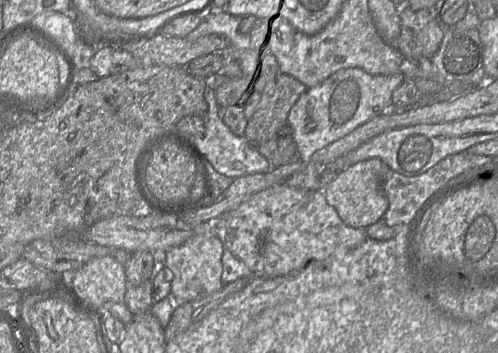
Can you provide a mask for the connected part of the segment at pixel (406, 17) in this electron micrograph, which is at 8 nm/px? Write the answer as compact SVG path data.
M400 9L400 35L393 45L403 56L431 58L439 49L444 32L433 10Z

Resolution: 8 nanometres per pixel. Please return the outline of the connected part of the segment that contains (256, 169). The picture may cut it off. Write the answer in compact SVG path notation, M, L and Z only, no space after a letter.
M205 85L204 100L207 104L207 110L204 118L205 132L202 136L192 137L199 151L204 155L214 169L233 179L248 175L267 173L273 168L271 163L258 150L257 146L252 145L245 136L234 134L231 129L222 120L222 110L219 108L215 91Z

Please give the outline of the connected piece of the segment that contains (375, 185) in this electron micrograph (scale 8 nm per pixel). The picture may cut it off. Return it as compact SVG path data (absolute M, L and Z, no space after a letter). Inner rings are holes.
M372 158L360 161L340 172L323 189L330 206L338 213L341 220L353 228L367 228L381 220L389 203L382 191L382 179L390 168L380 159Z

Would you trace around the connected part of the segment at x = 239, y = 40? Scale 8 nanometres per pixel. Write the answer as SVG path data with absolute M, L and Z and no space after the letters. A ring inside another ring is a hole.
M205 11L203 21L185 38L196 40L202 36L217 34L224 36L230 46L240 51L246 51L251 48L251 42L246 38L246 33L239 31L239 25L244 18L225 11Z

